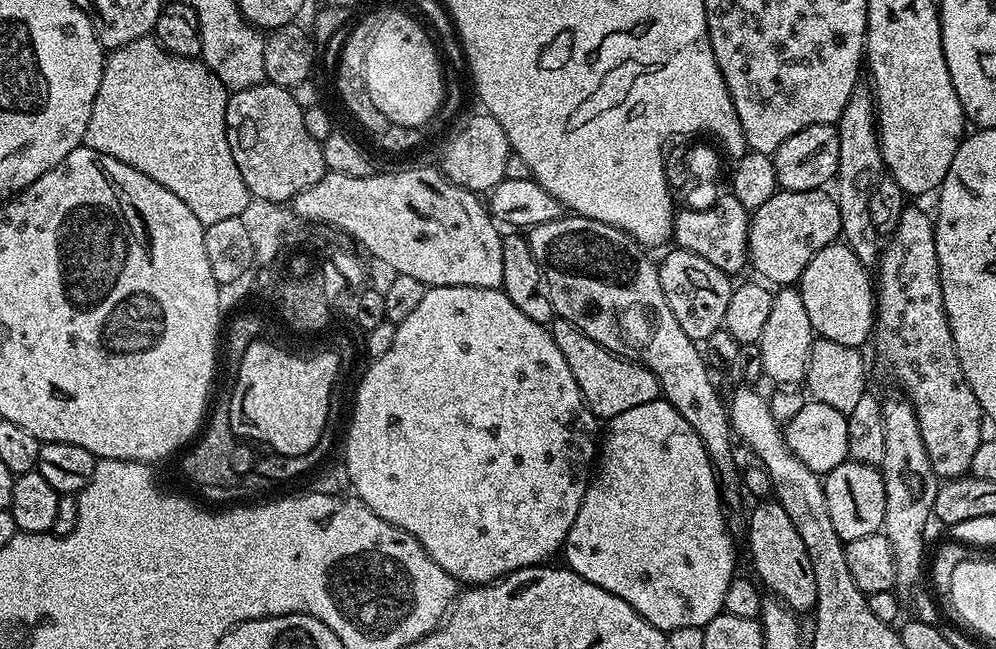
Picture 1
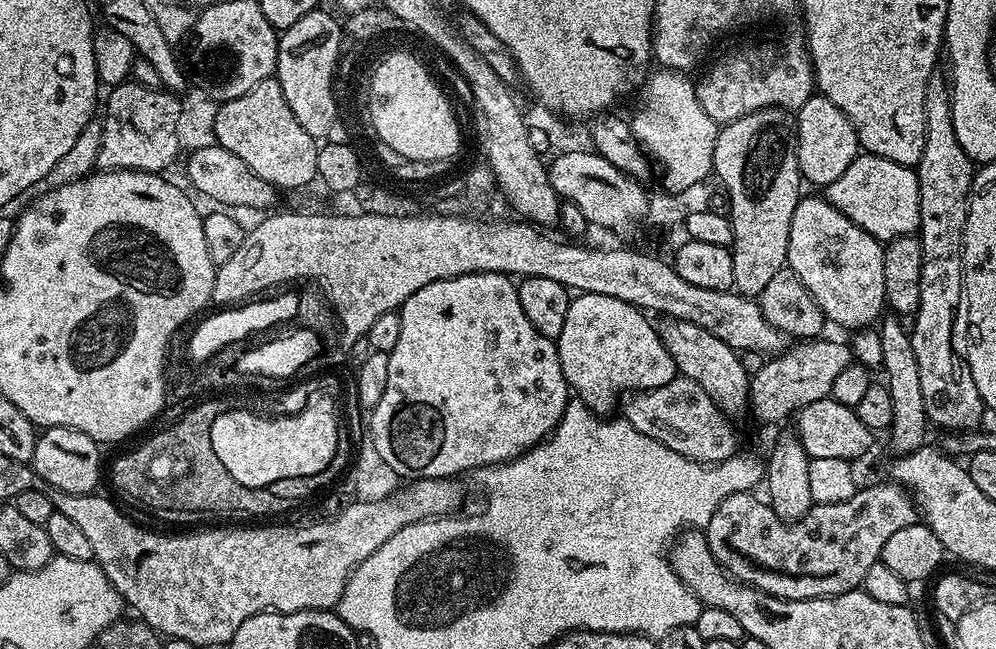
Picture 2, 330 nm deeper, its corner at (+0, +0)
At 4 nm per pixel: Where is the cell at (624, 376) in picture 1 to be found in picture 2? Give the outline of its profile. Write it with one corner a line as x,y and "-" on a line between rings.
606,294
572,296
562,334
554,343
569,389
593,412
611,413
620,392
640,393
677,377
676,363
660,341
657,325
644,316
641,309

